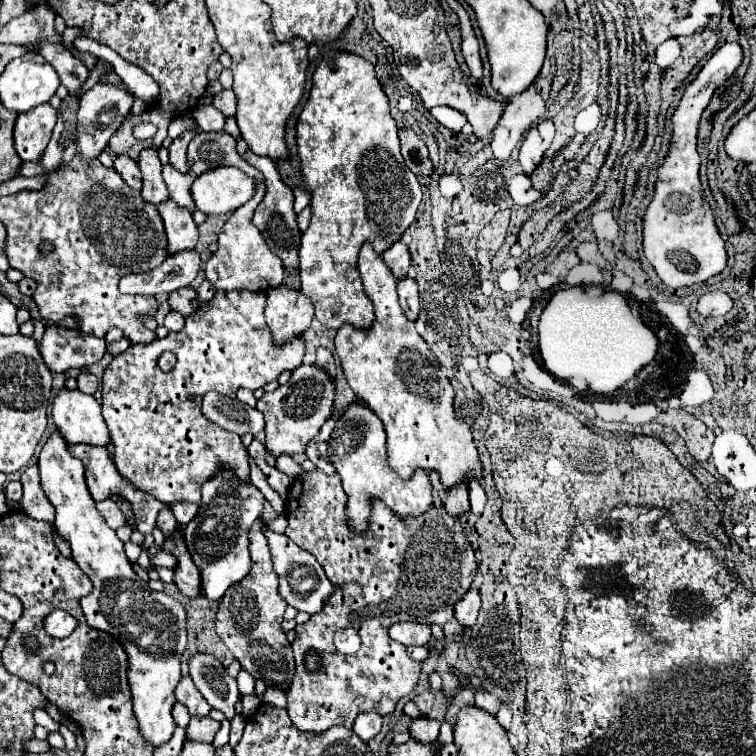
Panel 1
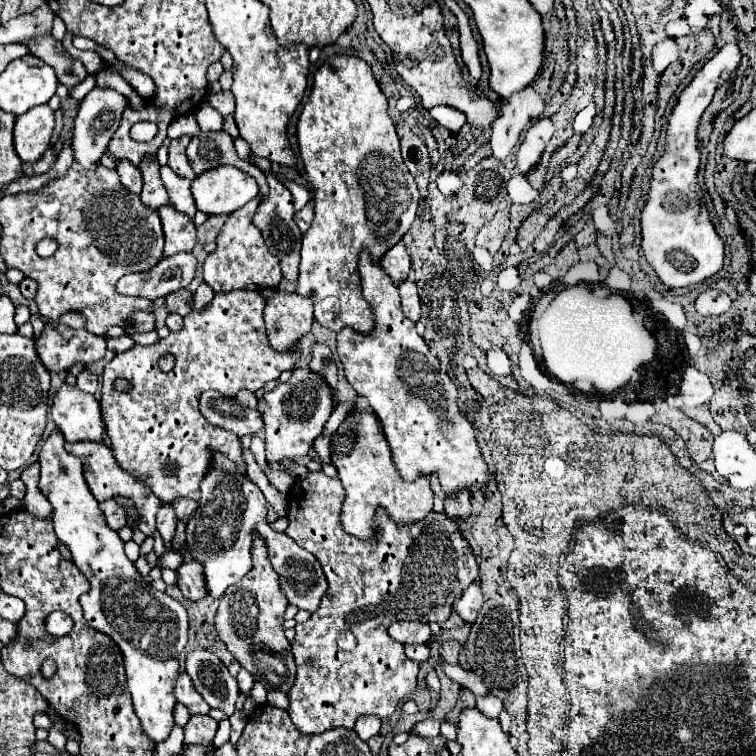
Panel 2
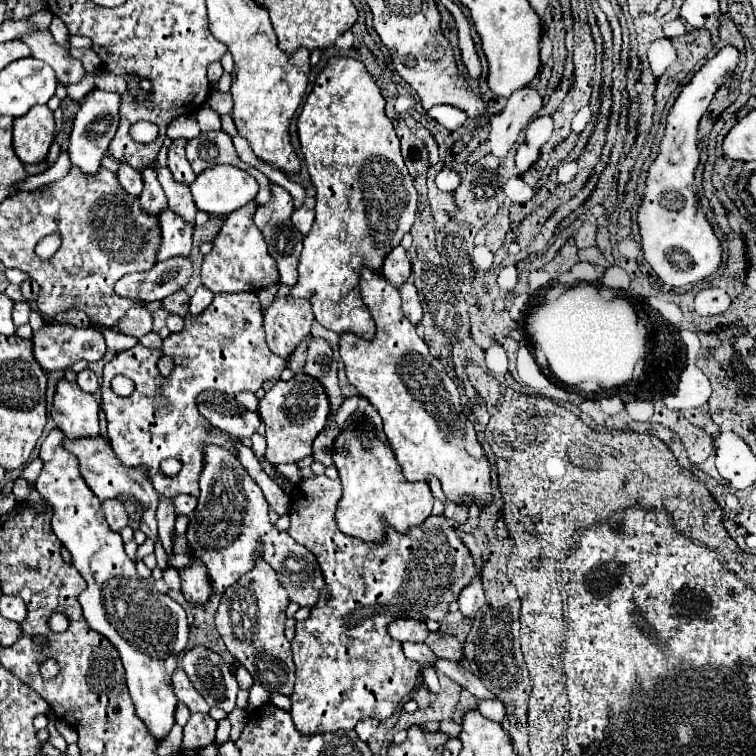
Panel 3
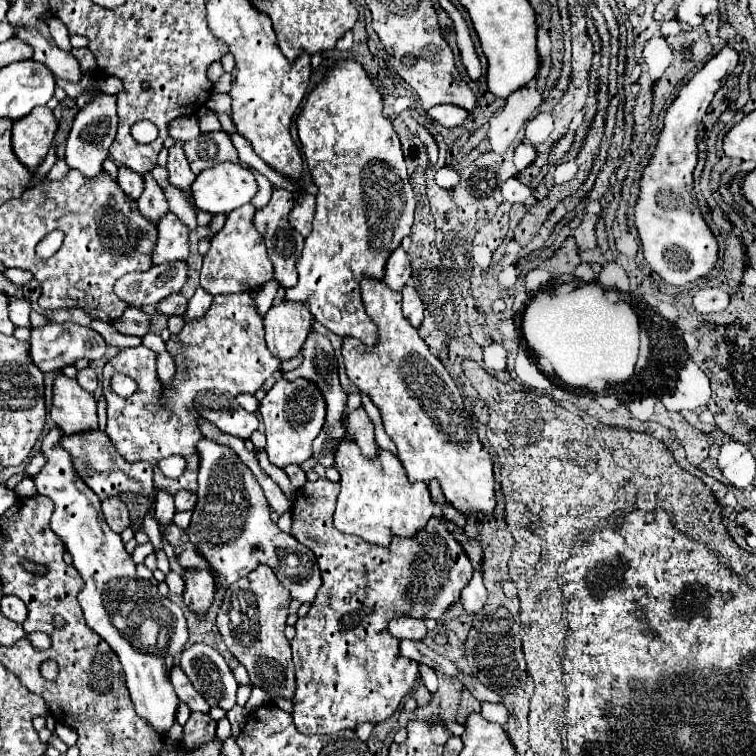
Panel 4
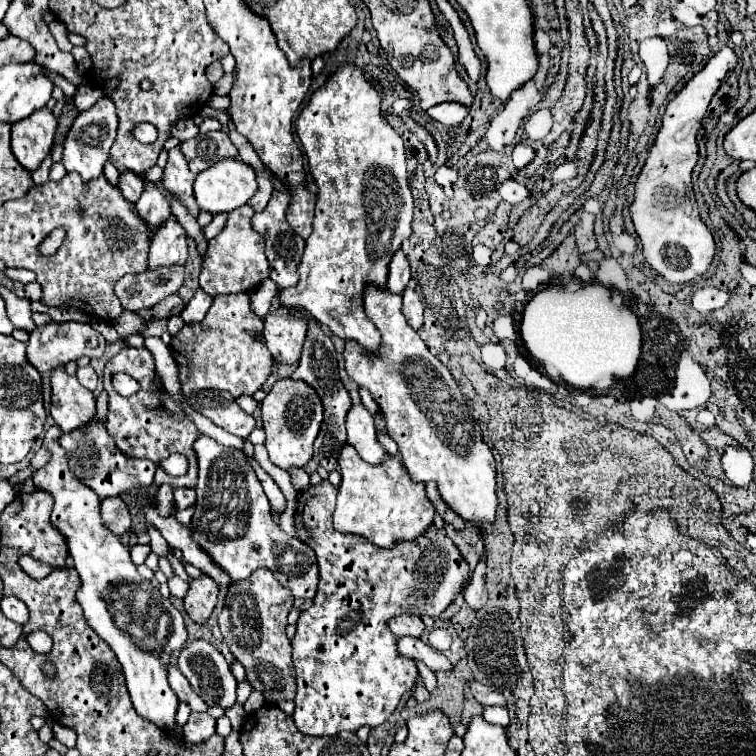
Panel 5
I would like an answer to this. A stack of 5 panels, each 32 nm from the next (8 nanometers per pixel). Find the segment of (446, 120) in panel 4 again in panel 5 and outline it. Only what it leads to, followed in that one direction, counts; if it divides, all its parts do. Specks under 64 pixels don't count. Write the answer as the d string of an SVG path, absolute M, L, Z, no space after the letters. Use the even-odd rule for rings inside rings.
M446 102L446 104L432 106L430 110L426 110L426 114L430 118L442 122L444 126L456 126L456 124L460 124L468 116L468 108L458 104L458 102Z

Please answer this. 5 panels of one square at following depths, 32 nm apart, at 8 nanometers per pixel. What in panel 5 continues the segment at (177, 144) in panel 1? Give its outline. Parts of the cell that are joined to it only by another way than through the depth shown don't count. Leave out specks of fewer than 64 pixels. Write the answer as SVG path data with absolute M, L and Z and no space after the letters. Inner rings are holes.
M180 146L170 150L168 154L170 154L168 164L166 164L164 174L162 174L162 188L164 188L164 192L174 194L186 206L186 210L194 218L198 218L200 208L198 208L198 204L194 200L194 192L192 192L192 182L196 176L188 170Z

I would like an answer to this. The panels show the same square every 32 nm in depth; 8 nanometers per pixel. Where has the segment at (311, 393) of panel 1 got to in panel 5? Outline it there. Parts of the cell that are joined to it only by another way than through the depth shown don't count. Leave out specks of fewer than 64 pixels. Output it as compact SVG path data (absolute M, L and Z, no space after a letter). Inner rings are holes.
M282 378L266 394L260 408L262 408L262 422L266 432L264 444L268 448L270 462L284 470L304 468L312 458L312 444L322 424L322 402L318 400L318 394L314 392L314 388L310 388L308 384L302 384L300 380L296 382L290 378Z

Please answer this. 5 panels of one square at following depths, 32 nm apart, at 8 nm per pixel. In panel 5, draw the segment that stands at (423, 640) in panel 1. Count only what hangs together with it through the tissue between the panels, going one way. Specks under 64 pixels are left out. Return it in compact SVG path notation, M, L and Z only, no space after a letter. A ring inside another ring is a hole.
M400 614L390 618L390 630L394 636L414 636L420 638L420 634L424 632L424 622L414 616L414 614Z

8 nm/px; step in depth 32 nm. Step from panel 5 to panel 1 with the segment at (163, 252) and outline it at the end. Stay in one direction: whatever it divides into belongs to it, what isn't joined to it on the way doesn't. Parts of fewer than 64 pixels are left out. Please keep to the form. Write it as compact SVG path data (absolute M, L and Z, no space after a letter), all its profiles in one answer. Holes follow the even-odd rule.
M172 200L158 206L158 212L164 222L166 238L168 238L168 254L176 254L182 250L192 250L198 242L198 228L188 210L178 208Z

